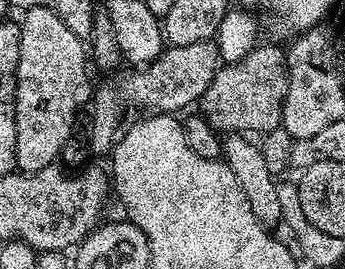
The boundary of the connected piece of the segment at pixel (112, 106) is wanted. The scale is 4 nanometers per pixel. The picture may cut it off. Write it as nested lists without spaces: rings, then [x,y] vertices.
[[[214,40],[194,42],[190,45],[168,46],[162,54],[147,66],[127,69],[116,81],[103,82],[94,92],[91,105],[95,107],[93,123],[97,127],[111,129],[120,125],[125,107],[139,107],[155,113],[179,113],[179,110],[195,104],[221,66],[219,46]]]

